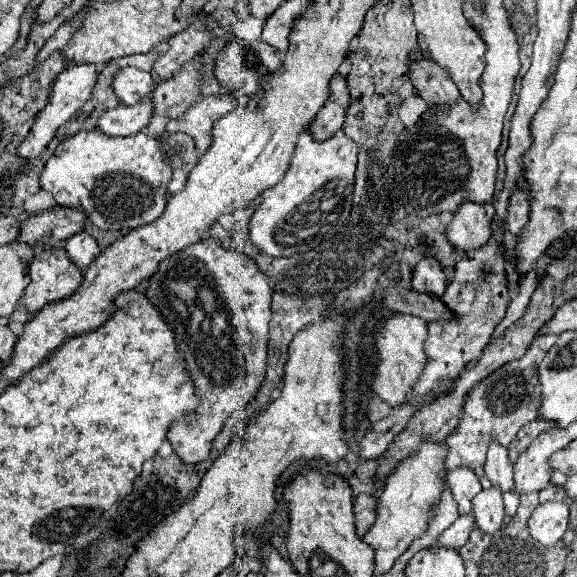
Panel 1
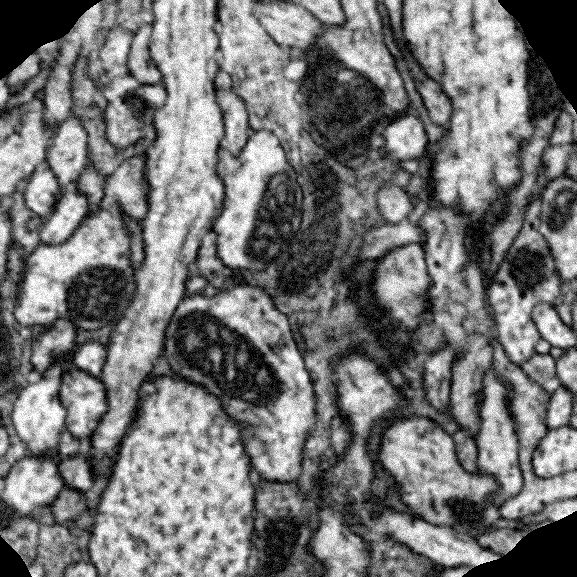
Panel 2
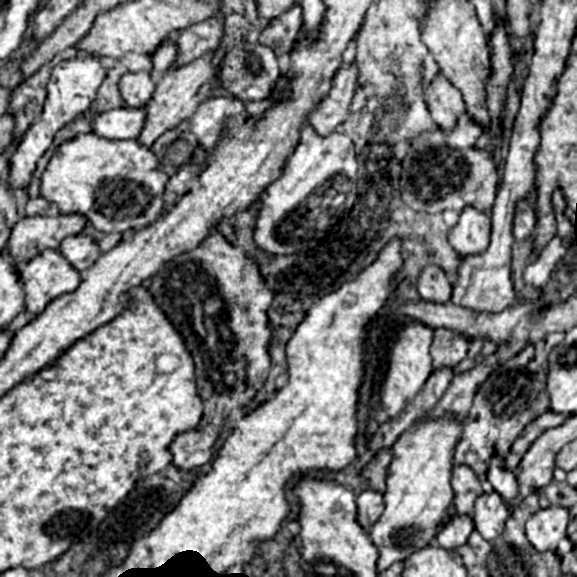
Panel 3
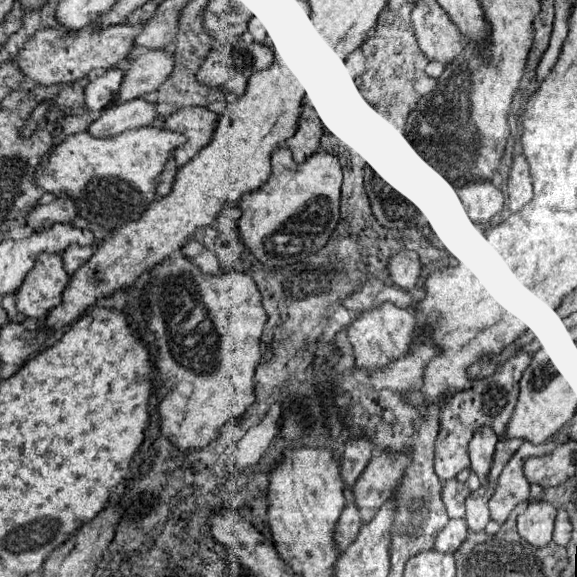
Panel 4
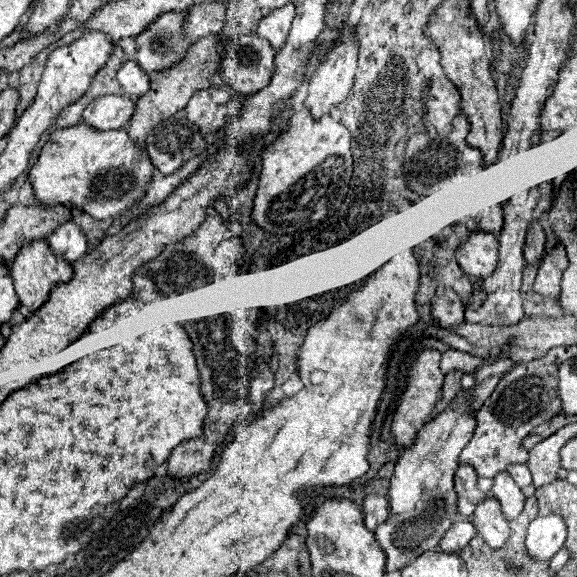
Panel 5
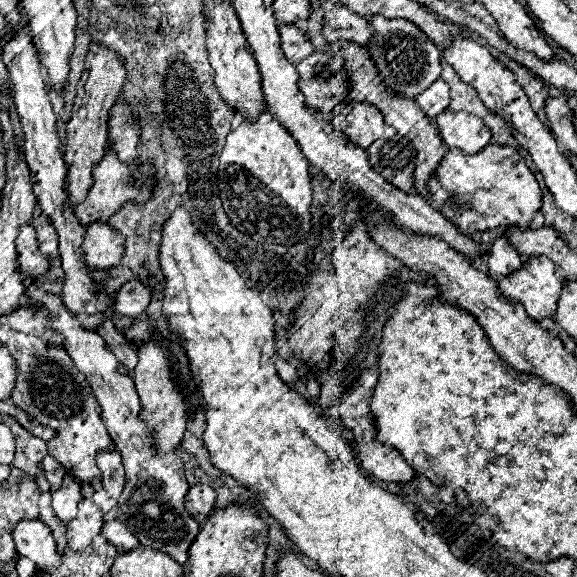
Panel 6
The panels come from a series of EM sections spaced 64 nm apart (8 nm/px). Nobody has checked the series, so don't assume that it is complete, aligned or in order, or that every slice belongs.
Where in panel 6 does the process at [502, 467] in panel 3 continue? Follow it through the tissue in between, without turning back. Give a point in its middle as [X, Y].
[64, 500]

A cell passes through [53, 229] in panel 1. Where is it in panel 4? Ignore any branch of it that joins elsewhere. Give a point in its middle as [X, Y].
[63, 209]

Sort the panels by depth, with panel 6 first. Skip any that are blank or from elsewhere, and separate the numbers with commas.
6, 5, 3, 1, 2, 4

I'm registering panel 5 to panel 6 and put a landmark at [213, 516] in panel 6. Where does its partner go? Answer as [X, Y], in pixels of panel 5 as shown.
[366, 522]

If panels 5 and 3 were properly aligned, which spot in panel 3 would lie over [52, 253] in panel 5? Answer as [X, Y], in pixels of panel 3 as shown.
[57, 265]

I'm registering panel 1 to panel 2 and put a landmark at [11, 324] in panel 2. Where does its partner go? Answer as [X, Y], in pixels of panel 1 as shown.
[32, 177]

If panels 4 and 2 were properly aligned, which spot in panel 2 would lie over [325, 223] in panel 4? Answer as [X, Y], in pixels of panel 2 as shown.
[292, 201]

